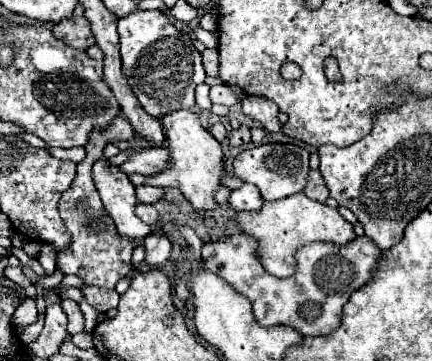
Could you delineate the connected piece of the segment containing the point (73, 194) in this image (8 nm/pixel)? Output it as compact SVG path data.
M117 116L107 130L97 130L91 134L89 144L85 146L87 158L77 164L77 176L71 184L71 188L59 198L59 214L65 222L67 232L71 234L71 246L67 250L57 252L57 268L63 274L75 274L79 276L85 284L93 284L99 288L109 288L113 290L115 284L129 274L131 270L131 254L141 242L131 242L129 238L123 238L115 234L115 224L111 222L111 216L103 210L103 202L99 198L99 192L95 188L95 182L91 178L91 166L95 160L101 158L103 148L109 144L109 140L131 140L135 136L131 124L123 118Z

